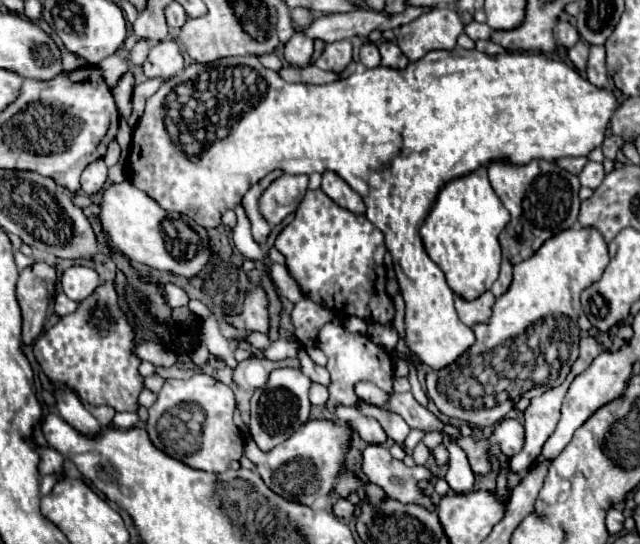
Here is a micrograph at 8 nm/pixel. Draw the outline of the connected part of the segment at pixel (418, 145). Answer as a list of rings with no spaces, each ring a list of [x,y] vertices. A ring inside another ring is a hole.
[[[456,47],[452,51],[430,51],[422,59],[410,63],[404,71],[402,69],[390,69],[390,67],[374,67],[374,69],[362,69],[354,71],[346,79],[338,79],[334,83],[326,85],[304,85],[304,83],[286,83],[276,71],[266,69],[258,57],[246,55],[246,57],[230,57],[230,59],[218,59],[214,63],[202,65],[202,63],[192,63],[178,75],[170,77],[160,85],[160,89],[146,101],[146,109],[142,119],[132,131],[132,145],[130,153],[126,159],[126,171],[134,187],[150,195],[162,209],[166,211],[178,211],[180,215],[186,215],[194,219],[202,227],[220,227],[222,225],[222,213],[226,209],[236,209],[238,203],[242,201],[244,193],[258,183],[262,177],[266,177],[274,169],[282,169],[284,173],[292,175],[310,175],[314,171],[324,173],[324,171],[334,171],[338,173],[354,191],[358,191],[364,199],[366,205],[366,217],[384,233],[386,237],[386,249],[390,251],[394,259],[394,271],[402,289],[402,297],[406,301],[406,345],[408,349],[424,361],[430,369],[442,369],[454,363],[464,351],[468,351],[476,343],[476,335],[470,327],[466,327],[454,309],[454,293],[448,287],[444,273],[440,267],[426,255],[422,239],[420,239],[420,225],[428,217],[438,191],[452,179],[458,179],[462,175],[468,175],[476,171],[478,167],[488,167],[494,161],[506,161],[512,165],[526,165],[532,159],[546,159],[546,161],[556,161],[560,157],[580,157],[588,155],[594,147],[602,145],[604,141],[604,129],[606,123],[610,121],[614,109],[616,109],[616,99],[608,89],[598,89],[590,81],[586,81],[574,67],[554,61],[542,53],[504,53],[504,55],[486,55],[476,49],[468,51],[462,47]],[[166,117],[172,119],[172,127],[178,127],[178,145],[168,135],[166,129]]]

